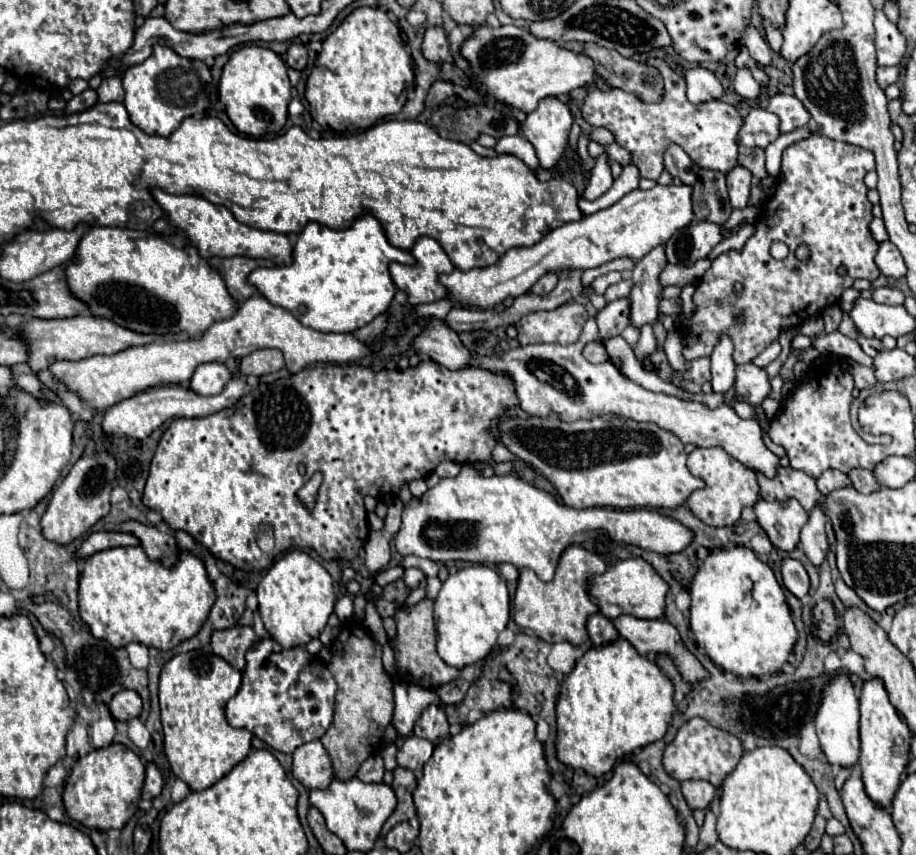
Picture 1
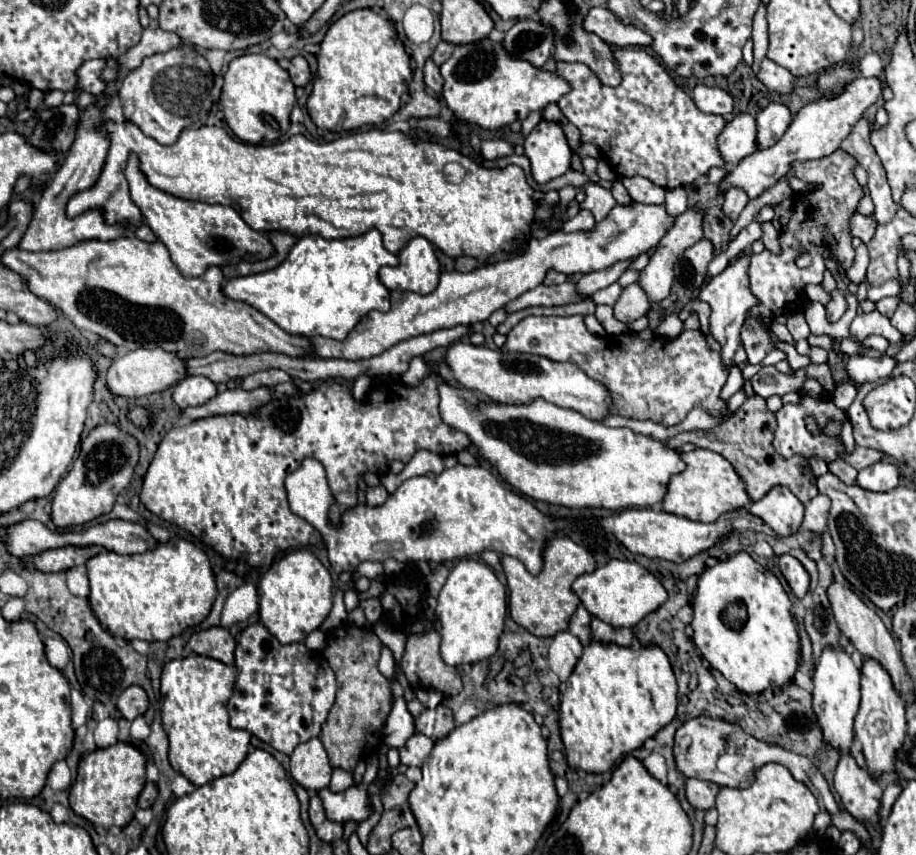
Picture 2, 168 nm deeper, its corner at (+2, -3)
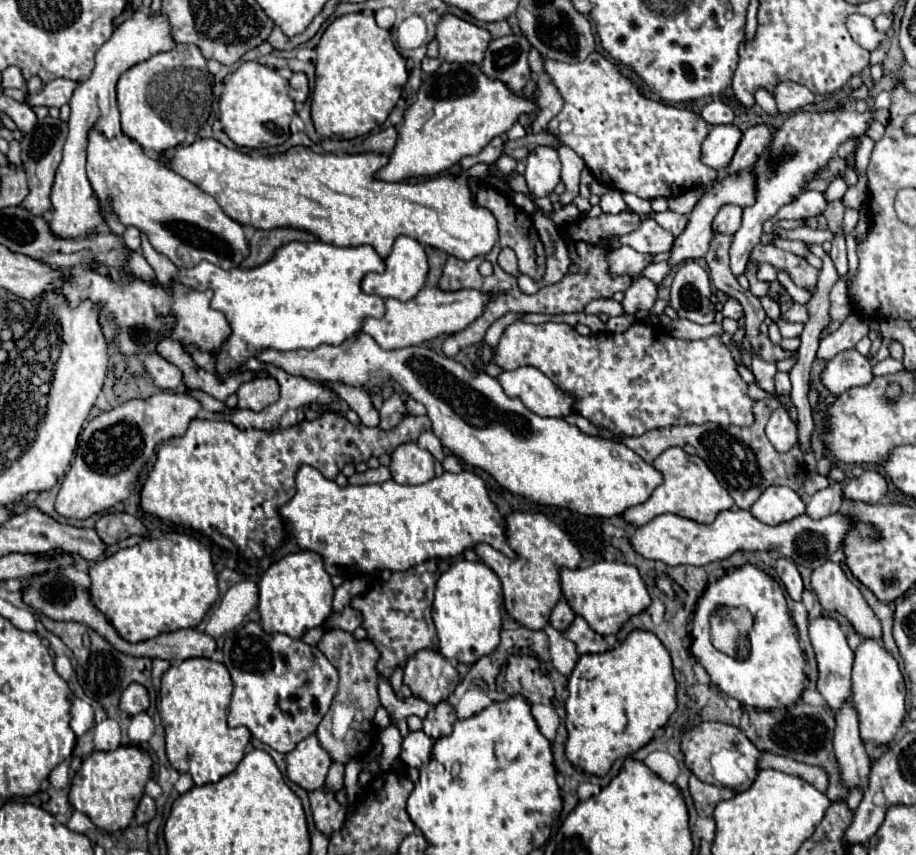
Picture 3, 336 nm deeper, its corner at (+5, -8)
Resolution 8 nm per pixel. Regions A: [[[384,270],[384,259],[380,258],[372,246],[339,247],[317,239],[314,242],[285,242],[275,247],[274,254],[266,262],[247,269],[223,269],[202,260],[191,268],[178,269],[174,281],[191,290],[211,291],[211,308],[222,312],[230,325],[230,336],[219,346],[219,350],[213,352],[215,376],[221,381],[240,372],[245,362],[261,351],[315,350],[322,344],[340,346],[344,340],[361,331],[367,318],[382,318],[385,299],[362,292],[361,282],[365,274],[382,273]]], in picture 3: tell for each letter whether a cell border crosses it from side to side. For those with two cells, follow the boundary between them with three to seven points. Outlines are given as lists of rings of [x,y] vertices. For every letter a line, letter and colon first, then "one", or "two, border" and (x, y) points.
A: one

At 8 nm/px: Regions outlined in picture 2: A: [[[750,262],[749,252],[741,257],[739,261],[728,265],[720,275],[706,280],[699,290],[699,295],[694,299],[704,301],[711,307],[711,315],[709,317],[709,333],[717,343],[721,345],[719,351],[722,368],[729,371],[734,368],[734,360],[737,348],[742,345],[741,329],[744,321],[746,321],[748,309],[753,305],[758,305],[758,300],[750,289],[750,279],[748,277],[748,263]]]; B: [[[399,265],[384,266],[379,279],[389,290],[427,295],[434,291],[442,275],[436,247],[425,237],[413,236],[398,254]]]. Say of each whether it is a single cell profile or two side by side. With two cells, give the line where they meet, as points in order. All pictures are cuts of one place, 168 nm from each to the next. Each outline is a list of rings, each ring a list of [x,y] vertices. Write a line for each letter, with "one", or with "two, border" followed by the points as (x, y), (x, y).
A: one
B: one

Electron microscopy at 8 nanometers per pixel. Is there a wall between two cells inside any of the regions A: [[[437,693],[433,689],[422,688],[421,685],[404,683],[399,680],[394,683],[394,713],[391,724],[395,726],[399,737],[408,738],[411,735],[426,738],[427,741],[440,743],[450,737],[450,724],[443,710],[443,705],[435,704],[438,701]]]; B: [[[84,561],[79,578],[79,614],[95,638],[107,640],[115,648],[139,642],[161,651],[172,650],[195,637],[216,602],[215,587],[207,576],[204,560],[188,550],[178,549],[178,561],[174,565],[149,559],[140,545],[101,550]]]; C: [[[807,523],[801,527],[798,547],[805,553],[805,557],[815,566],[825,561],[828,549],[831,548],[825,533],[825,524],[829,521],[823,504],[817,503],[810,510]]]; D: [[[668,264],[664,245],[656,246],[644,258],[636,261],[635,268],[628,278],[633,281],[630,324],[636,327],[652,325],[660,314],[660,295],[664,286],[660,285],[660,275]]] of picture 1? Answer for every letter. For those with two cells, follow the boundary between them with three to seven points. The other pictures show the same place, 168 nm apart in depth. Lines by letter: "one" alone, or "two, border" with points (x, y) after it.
A: two, border (434, 703), (431, 703), (419, 715), (414, 723), (412, 734)
B: one
C: one
D: one

